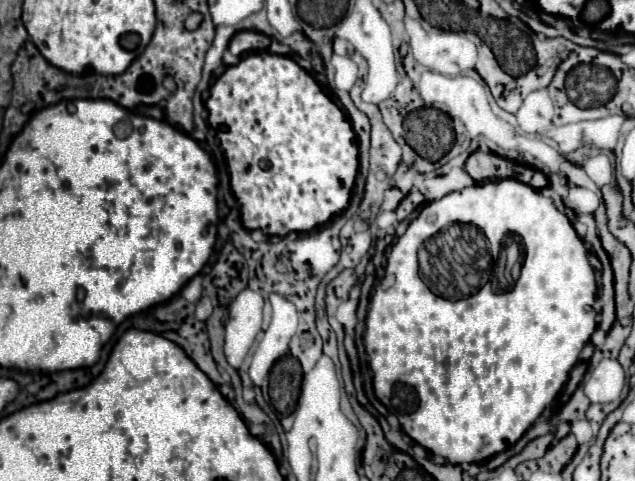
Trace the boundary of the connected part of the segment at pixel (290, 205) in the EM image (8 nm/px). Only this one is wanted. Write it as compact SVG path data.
M258 52L258 54L244 56L236 66L230 66L214 82L214 86L210 88L210 98L206 102L206 108L210 112L208 124L216 130L216 136L226 152L226 162L228 162L228 170L230 170L230 186L242 206L242 224L248 230L262 230L264 234L270 234L270 236L286 236L288 232L306 232L306 230L312 230L314 226L328 222L334 214L340 214L348 206L354 178L358 172L358 138L356 138L348 118L342 114L342 110L322 92L318 82L304 68L300 68L294 60L290 60L286 56L270 54L270 52Z

